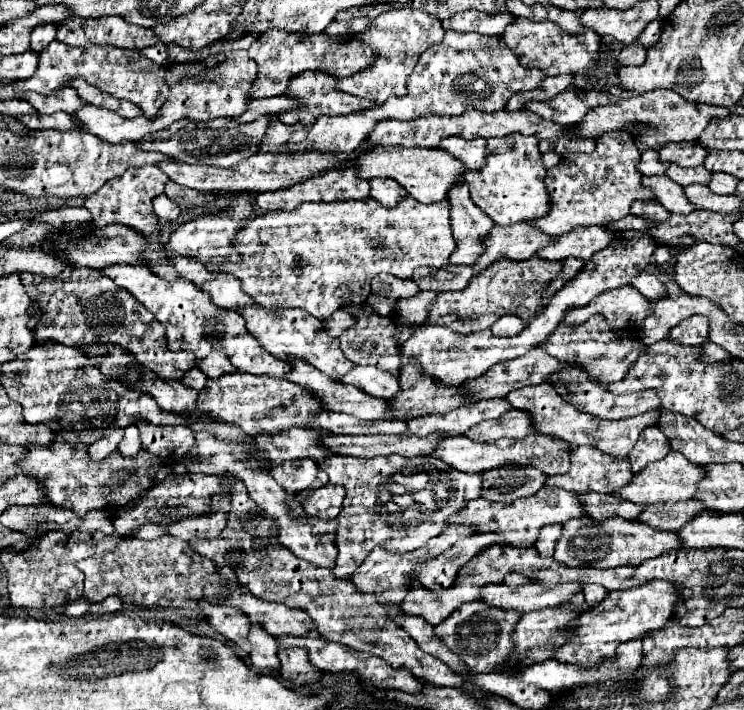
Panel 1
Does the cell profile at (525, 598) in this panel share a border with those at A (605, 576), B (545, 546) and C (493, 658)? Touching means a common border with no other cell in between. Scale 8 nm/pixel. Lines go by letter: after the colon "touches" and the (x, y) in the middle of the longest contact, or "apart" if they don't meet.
A: touches (558, 582)
B: apart
C: touches (501, 607)

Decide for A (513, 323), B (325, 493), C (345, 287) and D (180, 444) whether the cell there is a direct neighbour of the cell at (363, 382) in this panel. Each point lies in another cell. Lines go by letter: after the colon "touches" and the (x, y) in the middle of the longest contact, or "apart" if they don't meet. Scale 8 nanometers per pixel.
A: apart
B: apart
C: apart
D: apart

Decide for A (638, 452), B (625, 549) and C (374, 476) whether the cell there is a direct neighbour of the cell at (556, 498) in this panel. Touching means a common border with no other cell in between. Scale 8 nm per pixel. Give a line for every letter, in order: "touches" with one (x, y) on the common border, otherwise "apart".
A: apart
B: touches (575, 517)
C: touches (463, 509)

